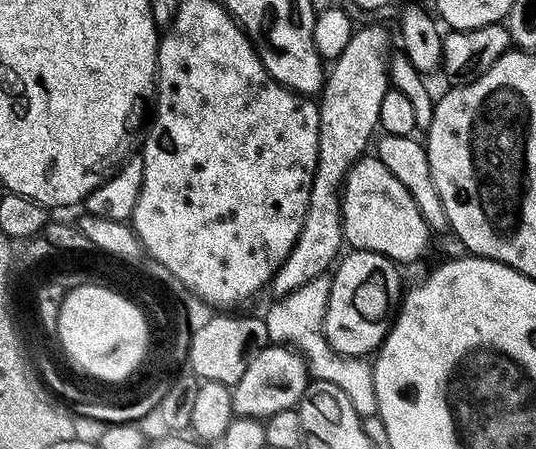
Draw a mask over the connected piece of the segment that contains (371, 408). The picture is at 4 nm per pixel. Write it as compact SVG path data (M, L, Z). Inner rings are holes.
M323 277L321 279L314 279L308 285L293 291L291 295L283 295L277 301L274 301L274 304L270 307L270 312L265 312L264 315L268 327L268 337L271 344L285 345L294 348L295 351L299 351L303 359L306 360L306 366L309 367L310 374L314 379L332 381L332 385L340 385L340 389L344 389L344 394L348 397L348 401L352 401L352 409L356 409L358 415L363 417L373 416L378 409L373 366L365 358L356 355L342 355L340 352L334 351L322 331L322 322L324 321L324 313L328 305L329 292L329 278Z

